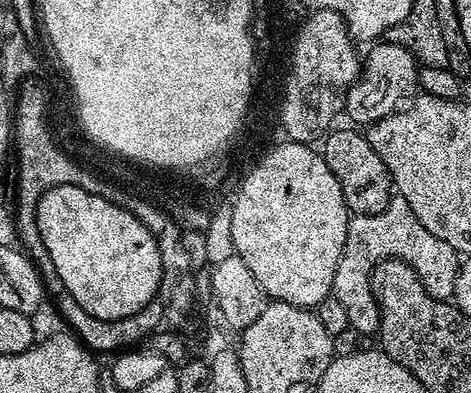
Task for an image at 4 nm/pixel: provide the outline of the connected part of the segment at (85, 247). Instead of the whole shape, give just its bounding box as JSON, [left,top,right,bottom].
[36,184,162,320]

